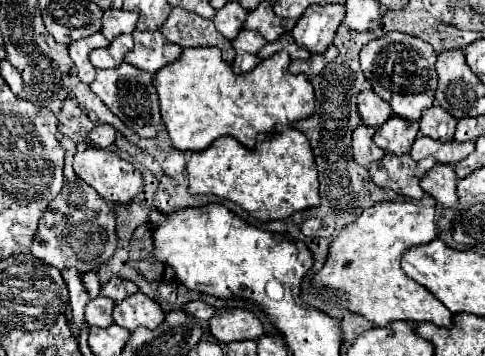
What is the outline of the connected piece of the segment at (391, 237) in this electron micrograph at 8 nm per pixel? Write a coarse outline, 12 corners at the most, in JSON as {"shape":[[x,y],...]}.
{"shape":[[376,202],[332,242],[314,284],[376,326],[452,328],[400,266],[436,240],[434,206]]}

